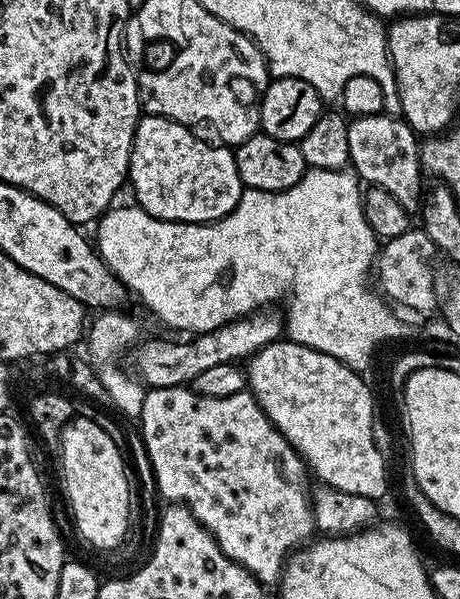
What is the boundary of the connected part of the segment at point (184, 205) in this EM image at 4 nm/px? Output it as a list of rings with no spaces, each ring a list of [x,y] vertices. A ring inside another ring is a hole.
[[[143,116],[138,122],[136,131],[134,132],[134,146],[130,152],[130,171],[128,174],[129,188],[134,188],[133,200],[139,209],[142,209],[148,215],[152,215],[161,221],[179,221],[180,223],[188,223],[189,225],[205,225],[211,221],[219,221],[222,217],[227,217],[236,207],[236,203],[240,199],[244,188],[240,175],[236,171],[236,159],[233,152],[225,145],[203,141],[193,129],[187,129],[185,125],[170,121],[166,117]]]

